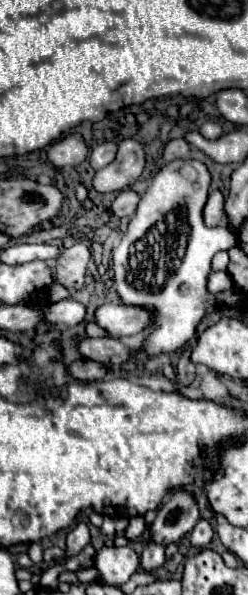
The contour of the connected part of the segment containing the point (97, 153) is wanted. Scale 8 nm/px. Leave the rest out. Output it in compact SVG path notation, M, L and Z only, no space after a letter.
M107 141L107 143L99 143L91 149L91 157L89 157L89 163L93 169L101 169L105 165L109 165L113 159L115 159L115 153L117 153L117 145Z

